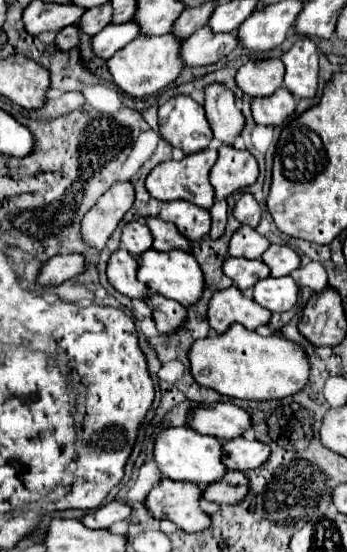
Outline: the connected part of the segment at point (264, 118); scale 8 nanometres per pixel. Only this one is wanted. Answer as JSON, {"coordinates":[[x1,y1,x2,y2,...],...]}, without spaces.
{"coordinates":[[281,86,279,92,273,92,271,96,253,98,251,112,257,124,277,126,295,112,295,98,291,96,291,92,287,92,285,86]]}

